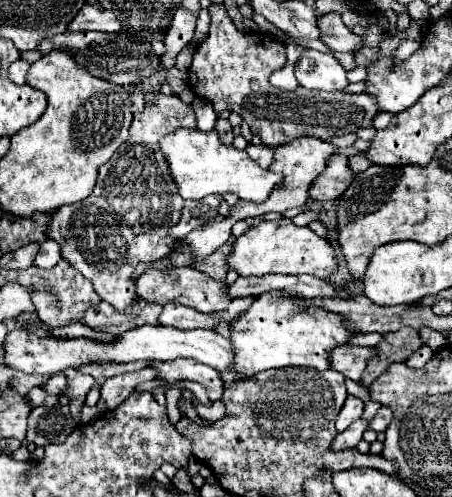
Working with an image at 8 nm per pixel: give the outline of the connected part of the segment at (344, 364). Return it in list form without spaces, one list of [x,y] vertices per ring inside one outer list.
[[[342,346],[332,352],[332,368],[342,372],[346,378],[358,382],[368,360],[378,354],[376,348],[370,346]]]

